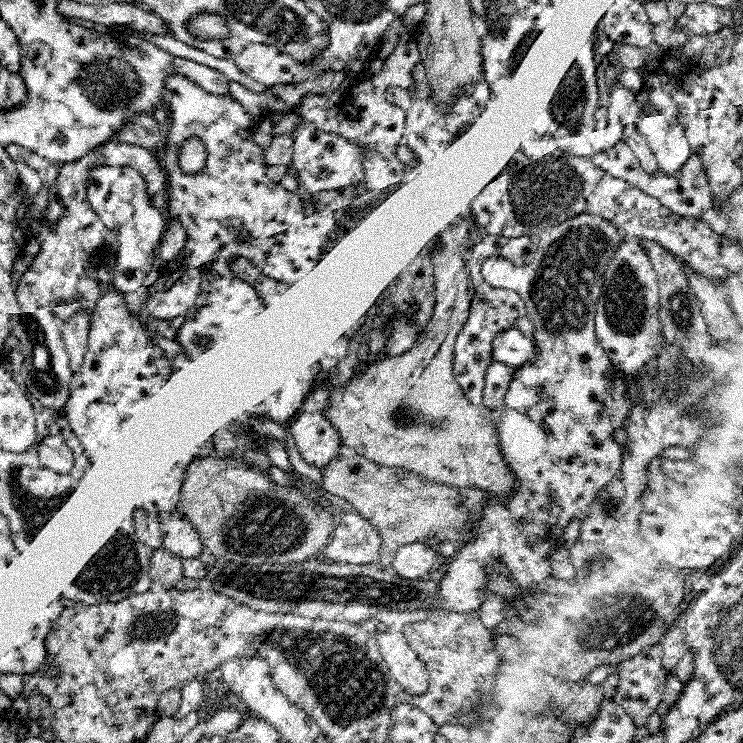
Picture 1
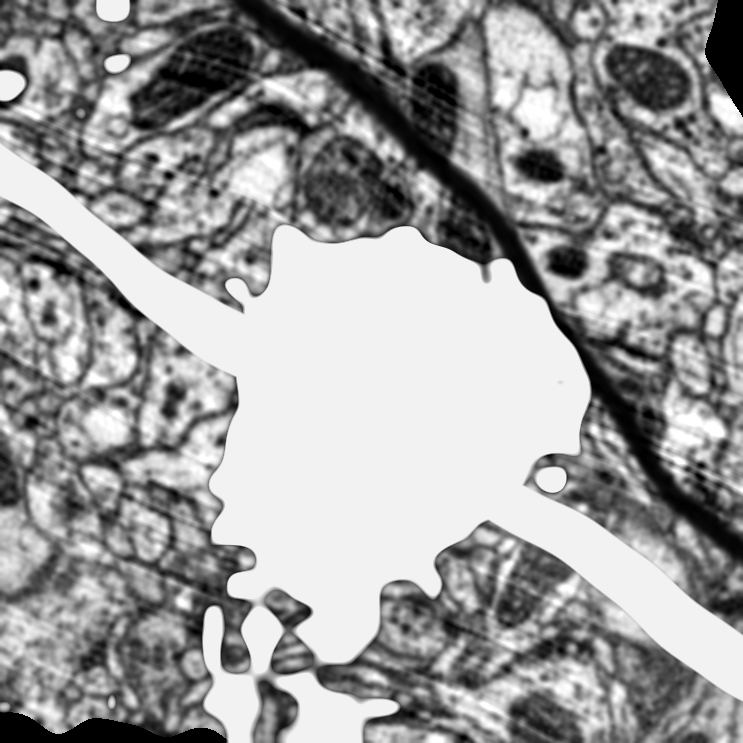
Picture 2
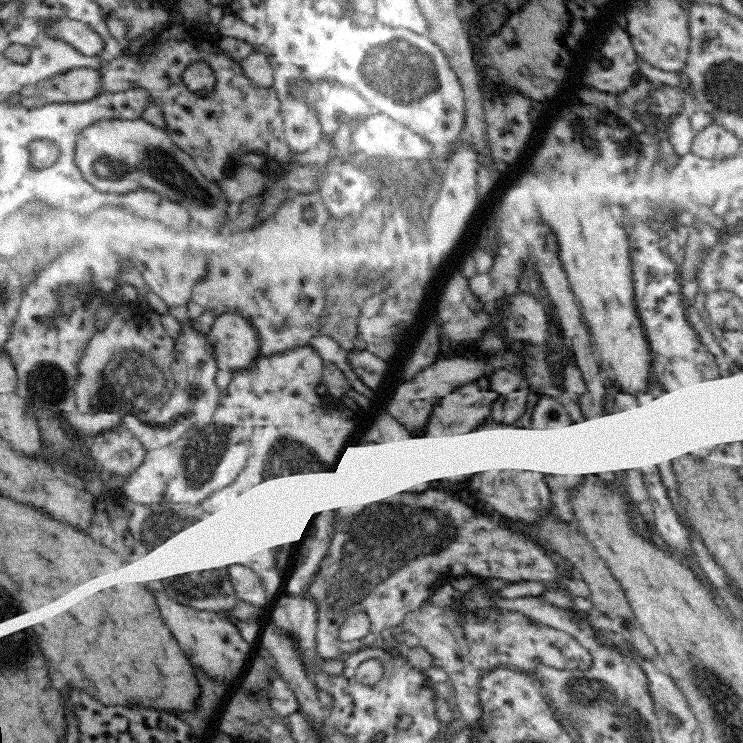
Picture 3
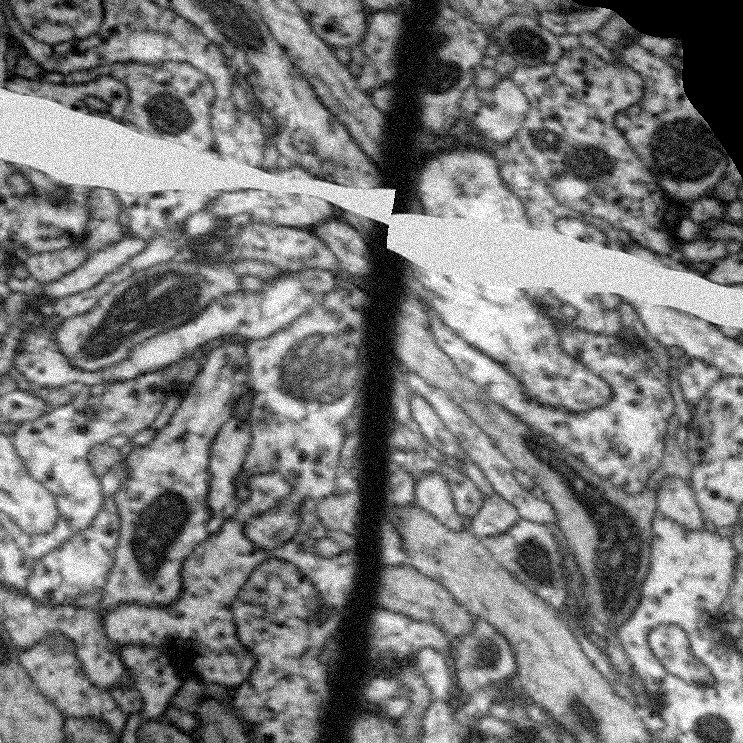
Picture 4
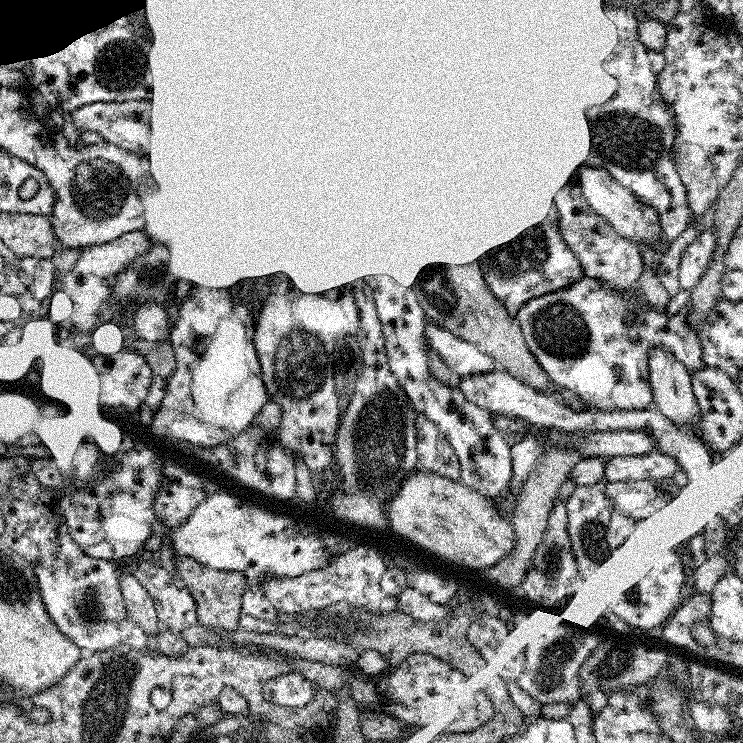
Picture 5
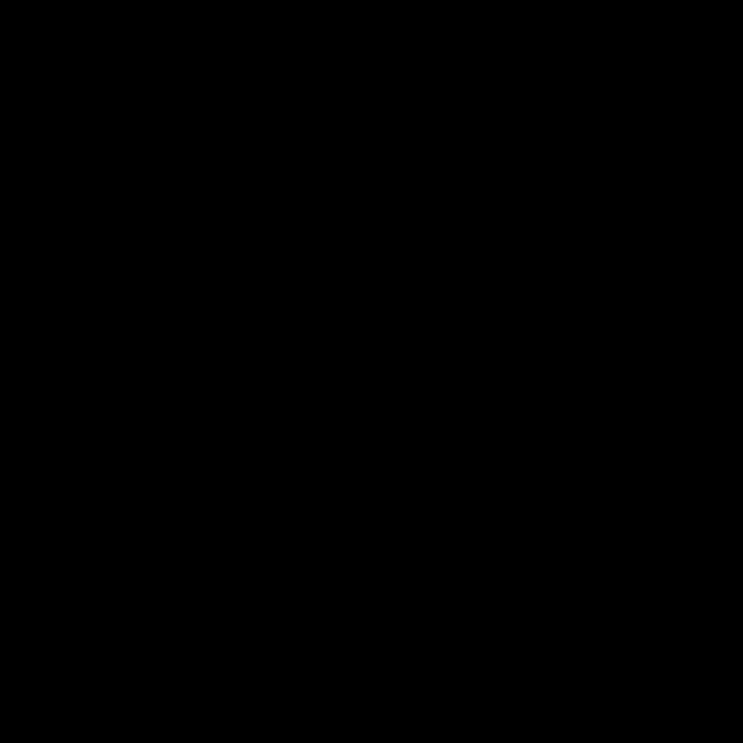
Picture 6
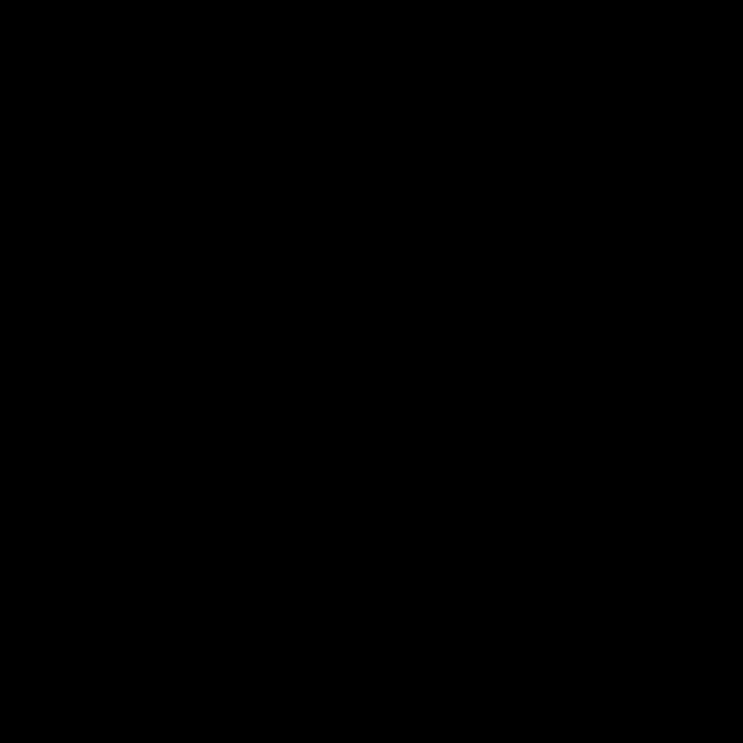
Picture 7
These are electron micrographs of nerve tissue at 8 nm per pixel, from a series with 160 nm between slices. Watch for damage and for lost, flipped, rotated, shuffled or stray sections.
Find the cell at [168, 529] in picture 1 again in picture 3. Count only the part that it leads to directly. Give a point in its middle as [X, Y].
[248, 585]

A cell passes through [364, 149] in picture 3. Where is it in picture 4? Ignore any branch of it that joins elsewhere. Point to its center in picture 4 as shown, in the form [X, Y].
[355, 254]

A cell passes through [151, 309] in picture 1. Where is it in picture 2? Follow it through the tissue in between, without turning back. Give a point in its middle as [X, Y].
[117, 209]

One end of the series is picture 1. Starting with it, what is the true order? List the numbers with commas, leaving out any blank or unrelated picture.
1, 5, 2, 4, 3

